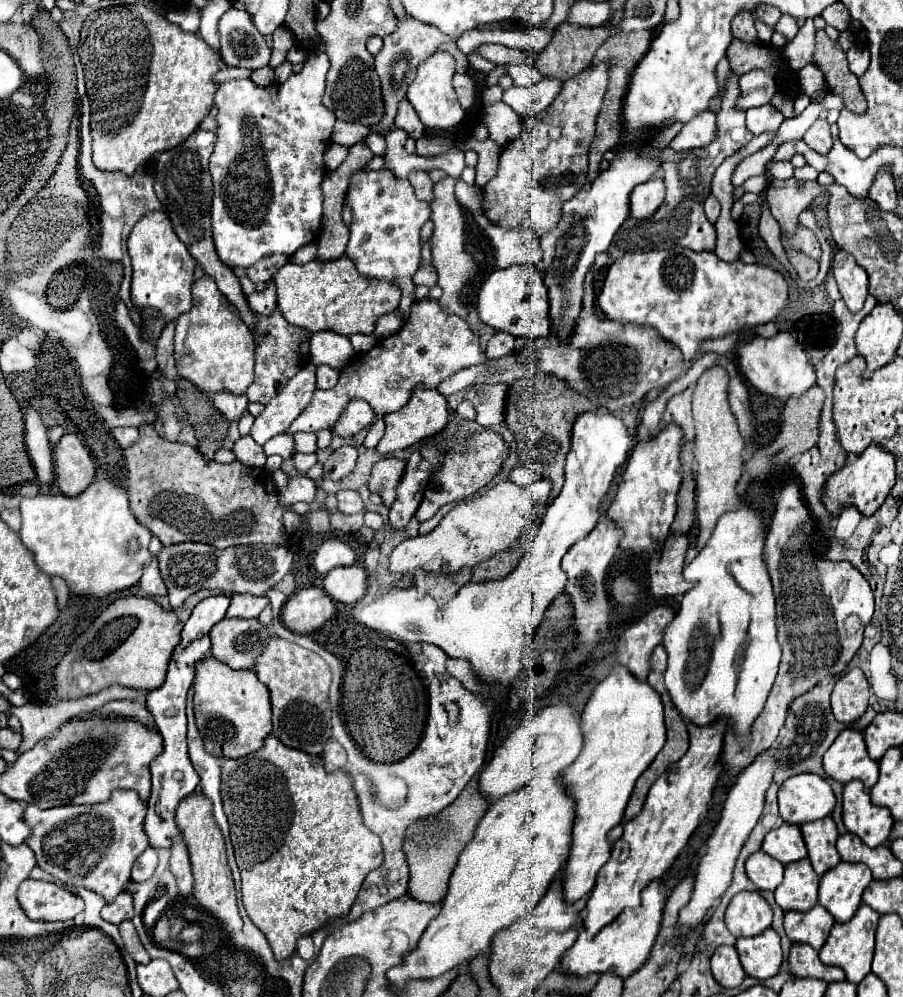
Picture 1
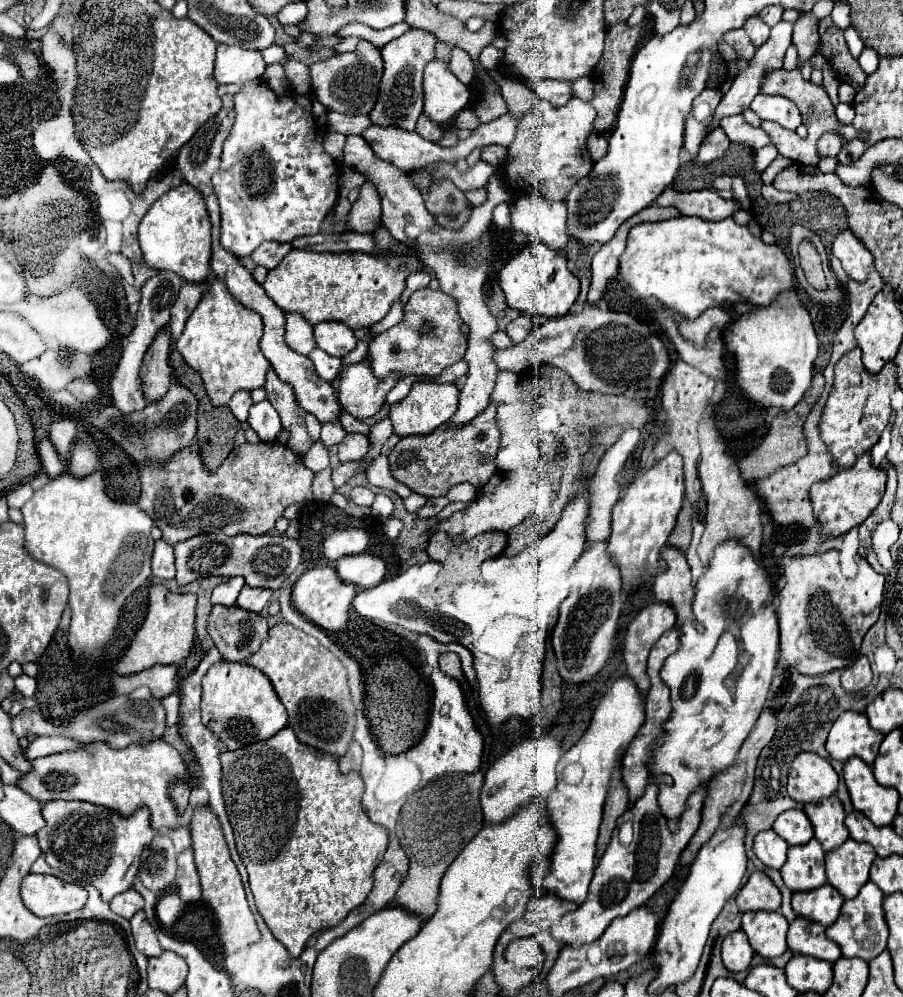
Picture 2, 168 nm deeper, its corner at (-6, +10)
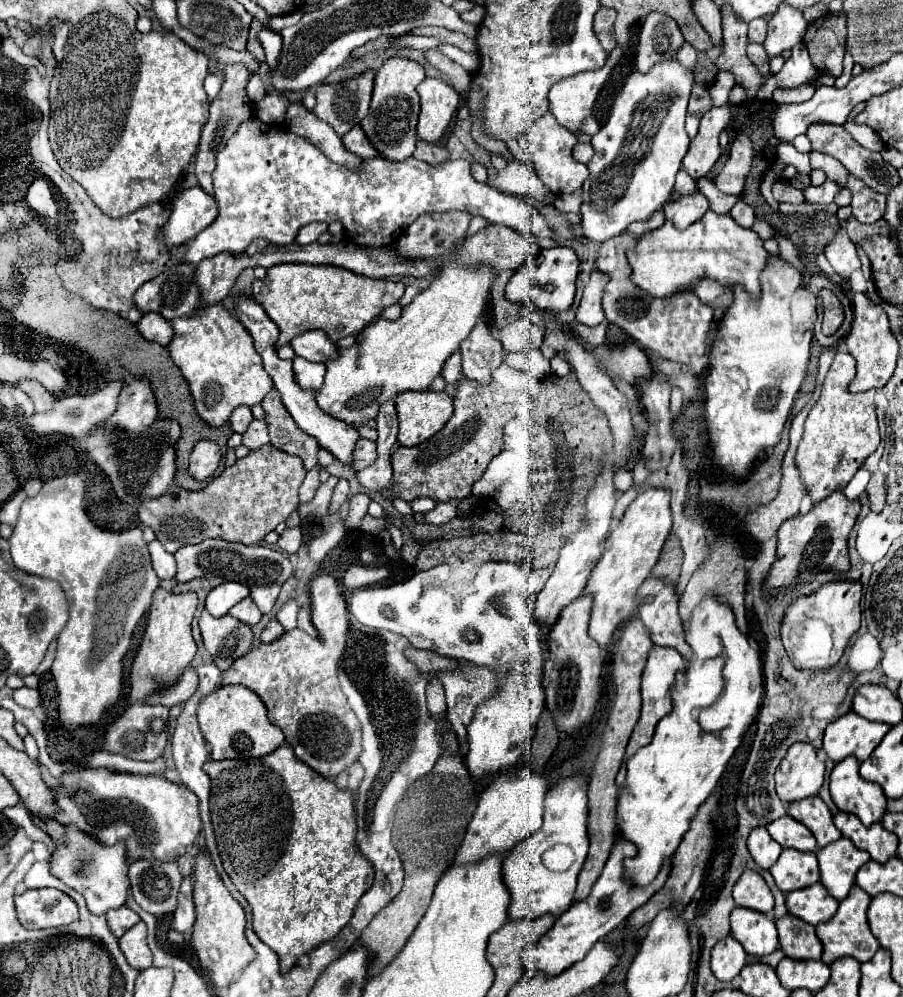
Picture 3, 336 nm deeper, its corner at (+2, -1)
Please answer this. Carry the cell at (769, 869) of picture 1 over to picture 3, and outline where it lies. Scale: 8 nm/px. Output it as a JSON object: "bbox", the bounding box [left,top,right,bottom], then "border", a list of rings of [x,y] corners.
{"bbox":[748,828,782,870],"border":[[[766,828],[752,830],[752,834],[748,836],[748,850],[752,854],[752,860],[764,870],[772,868],[782,852],[778,842],[772,840],[772,836],[768,834]]]}

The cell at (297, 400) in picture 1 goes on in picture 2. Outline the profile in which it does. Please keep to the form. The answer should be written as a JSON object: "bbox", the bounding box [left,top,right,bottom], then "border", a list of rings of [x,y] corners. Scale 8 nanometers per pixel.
{"bbox":[248,401,282,441],"border":[[[260,401],[260,403],[252,405],[248,423],[256,431],[260,441],[274,441],[276,435],[280,433],[278,429],[282,427],[278,411],[274,407],[270,407],[268,401]]]}

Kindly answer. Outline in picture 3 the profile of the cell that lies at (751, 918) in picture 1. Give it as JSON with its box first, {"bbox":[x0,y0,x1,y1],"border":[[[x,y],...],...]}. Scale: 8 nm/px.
{"bbox":[734,870,774,914],"border":[[[746,870],[740,880],[734,886],[734,902],[740,908],[750,908],[762,914],[772,912],[774,908],[774,896],[764,882],[762,876],[758,876],[752,870]]]}

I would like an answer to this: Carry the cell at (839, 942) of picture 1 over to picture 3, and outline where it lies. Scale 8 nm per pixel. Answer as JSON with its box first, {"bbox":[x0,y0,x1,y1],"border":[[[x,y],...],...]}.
{"bbox":[816,886,880,964],"border":[[[854,886],[850,890],[848,898],[844,902],[840,902],[840,908],[834,914],[834,918],[830,922],[824,922],[824,924],[816,926],[816,936],[820,938],[820,942],[824,946],[824,954],[822,954],[824,964],[832,964],[832,962],[836,962],[840,958],[848,958],[848,956],[856,958],[858,962],[868,962],[878,952],[880,944],[874,938],[874,934],[870,932],[868,918],[866,918],[870,902],[872,902],[872,898],[862,888]]]}

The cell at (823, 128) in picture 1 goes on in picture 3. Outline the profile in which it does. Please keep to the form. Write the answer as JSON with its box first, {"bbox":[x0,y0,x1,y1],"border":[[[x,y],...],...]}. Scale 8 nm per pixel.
{"bbox":[810,152,848,184],"border":[[[810,152],[810,164],[814,170],[822,170],[830,180],[838,184],[846,184],[848,170],[836,158],[828,154],[820,154],[820,152]]]}

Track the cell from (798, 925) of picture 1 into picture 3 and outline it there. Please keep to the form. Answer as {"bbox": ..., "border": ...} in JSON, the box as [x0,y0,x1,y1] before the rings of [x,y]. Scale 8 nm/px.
{"bbox":[786,882,838,926],"border":[[[818,882],[816,886],[786,894],[786,908],[792,916],[810,922],[812,926],[818,926],[822,922],[828,922],[836,914],[838,902]]]}

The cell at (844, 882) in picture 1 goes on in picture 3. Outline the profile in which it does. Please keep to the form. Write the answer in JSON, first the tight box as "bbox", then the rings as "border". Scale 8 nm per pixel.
{"bbox":[816,838,870,902],"border":[[[840,838],[824,848],[818,848],[816,856],[820,862],[820,882],[838,902],[848,896],[854,886],[856,872],[870,860],[870,854],[858,850],[848,838]]]}

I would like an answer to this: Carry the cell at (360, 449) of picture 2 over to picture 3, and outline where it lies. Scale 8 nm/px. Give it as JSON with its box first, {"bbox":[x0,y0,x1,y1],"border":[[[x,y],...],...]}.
{"bbox":[350,438,376,472],"border":[[[360,438],[356,442],[356,450],[352,454],[352,466],[350,468],[354,472],[360,472],[362,468],[370,466],[374,460],[376,460],[376,442],[370,442],[370,440]]]}

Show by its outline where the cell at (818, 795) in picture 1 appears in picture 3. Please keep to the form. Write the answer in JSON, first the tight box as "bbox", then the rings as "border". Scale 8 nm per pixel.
{"bbox":[776,744,824,804],"border":[[[792,744],[776,768],[776,792],[782,802],[790,804],[818,796],[824,784],[824,762],[810,744]]]}

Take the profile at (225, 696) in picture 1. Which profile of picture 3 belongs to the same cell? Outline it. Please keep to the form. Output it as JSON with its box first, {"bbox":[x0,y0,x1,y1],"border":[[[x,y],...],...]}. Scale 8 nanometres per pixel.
{"bbox":[198,686,284,760],"border":[[[220,686],[198,702],[200,732],[212,746],[212,760],[226,758],[260,758],[276,750],[284,742],[284,734],[268,720],[266,706],[258,694],[252,694],[246,686]]]}

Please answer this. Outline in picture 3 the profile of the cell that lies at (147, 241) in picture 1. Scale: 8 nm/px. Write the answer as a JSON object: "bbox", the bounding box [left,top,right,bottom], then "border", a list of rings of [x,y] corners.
{"bbox":[156,186,216,252],"border":[[[194,186],[174,196],[168,224],[164,224],[156,234],[164,248],[170,252],[172,248],[180,248],[192,238],[196,238],[196,234],[208,228],[216,220],[216,216],[216,200],[200,186]]]}

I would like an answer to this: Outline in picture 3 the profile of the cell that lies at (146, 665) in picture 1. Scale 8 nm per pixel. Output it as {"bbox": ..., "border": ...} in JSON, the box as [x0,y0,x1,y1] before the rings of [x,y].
{"bbox":[130,590,198,700],"border":[[[156,590],[154,600],[148,612],[148,624],[144,638],[140,642],[140,648],[134,656],[132,668],[130,668],[130,700],[142,700],[150,692],[170,686],[176,682],[176,678],[182,674],[186,666],[190,666],[194,654],[196,654],[196,644],[190,634],[190,622],[194,618],[198,598],[194,592],[186,594],[172,594],[166,590]]]}

